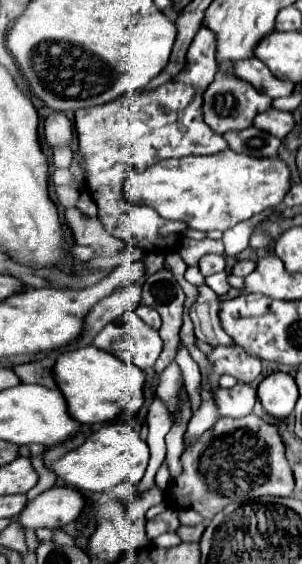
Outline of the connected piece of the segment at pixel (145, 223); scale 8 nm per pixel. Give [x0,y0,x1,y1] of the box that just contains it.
[76,22,228,252]

